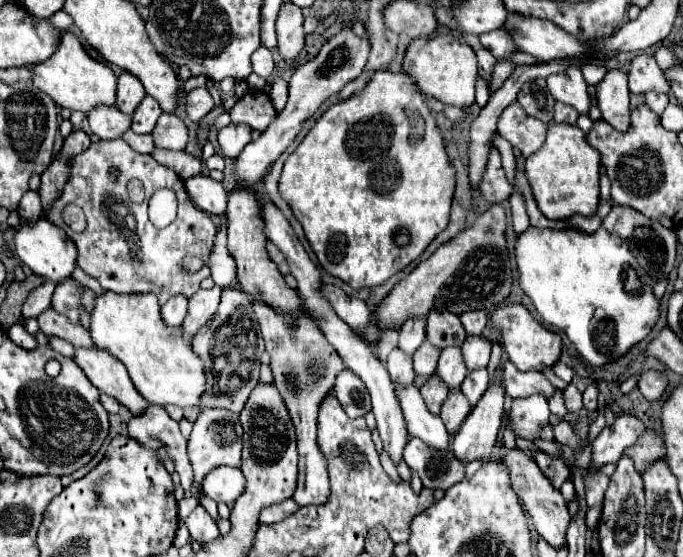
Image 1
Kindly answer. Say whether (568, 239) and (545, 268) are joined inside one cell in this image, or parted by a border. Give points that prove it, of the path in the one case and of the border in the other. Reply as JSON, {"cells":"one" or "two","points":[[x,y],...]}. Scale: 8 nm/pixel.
{"cells":"one","points":[[561,254]]}

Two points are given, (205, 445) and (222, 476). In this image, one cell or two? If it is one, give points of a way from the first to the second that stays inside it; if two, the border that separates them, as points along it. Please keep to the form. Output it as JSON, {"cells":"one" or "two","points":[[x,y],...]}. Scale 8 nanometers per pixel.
{"cells":"two","points":[[218,503],[203,493],[203,479],[205,475],[220,466],[240,468]]}

